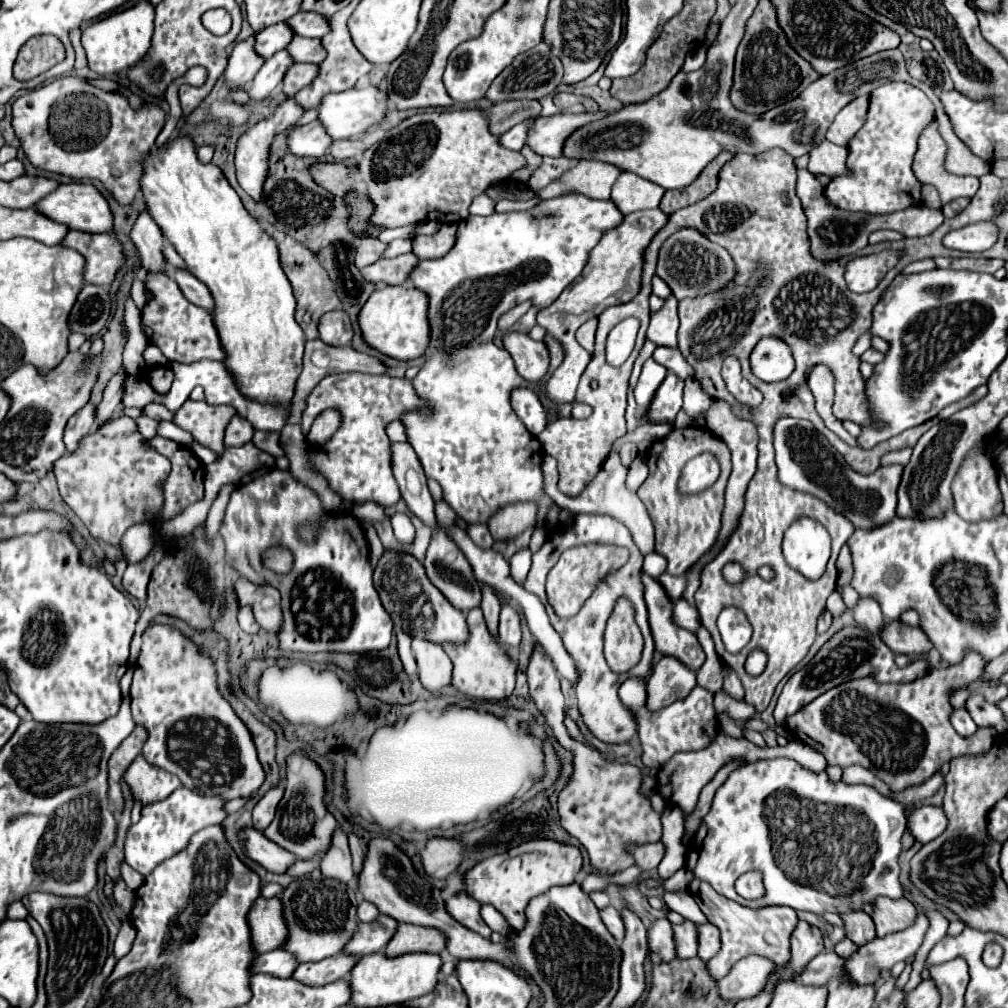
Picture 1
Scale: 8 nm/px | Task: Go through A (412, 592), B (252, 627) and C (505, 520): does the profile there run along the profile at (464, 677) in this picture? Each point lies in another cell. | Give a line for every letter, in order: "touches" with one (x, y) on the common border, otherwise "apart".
A: touches (468, 636)
B: apart
C: apart

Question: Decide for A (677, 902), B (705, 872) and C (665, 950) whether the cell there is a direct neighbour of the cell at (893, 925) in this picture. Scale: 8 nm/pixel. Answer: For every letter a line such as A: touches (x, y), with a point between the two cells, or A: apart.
A: apart
B: touches (887, 897)
C: apart

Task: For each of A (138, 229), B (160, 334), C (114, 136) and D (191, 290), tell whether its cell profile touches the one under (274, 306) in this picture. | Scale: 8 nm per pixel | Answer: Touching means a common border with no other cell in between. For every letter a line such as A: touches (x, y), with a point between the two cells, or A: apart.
A: touches (156, 224)
B: touches (217, 334)
C: touches (142, 170)
D: touches (204, 285)

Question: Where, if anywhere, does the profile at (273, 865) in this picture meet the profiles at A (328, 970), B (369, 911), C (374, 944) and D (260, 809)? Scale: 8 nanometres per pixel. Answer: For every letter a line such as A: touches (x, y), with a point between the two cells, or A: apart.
A: apart
B: apart
C: apart
D: touches (257, 829)

